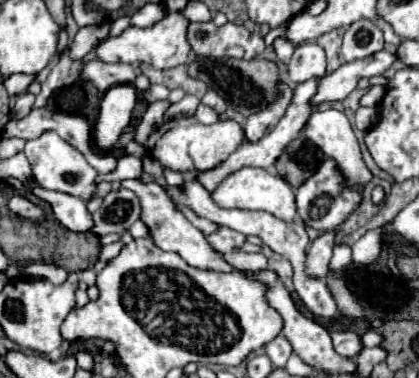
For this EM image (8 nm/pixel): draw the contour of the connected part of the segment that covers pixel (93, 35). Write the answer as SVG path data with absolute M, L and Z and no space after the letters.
M108 23L104 25L94 25L94 27L82 27L78 31L78 35L74 37L74 43L68 47L68 55L71 59L82 60L82 57L100 43L102 37L106 37L108 33Z

